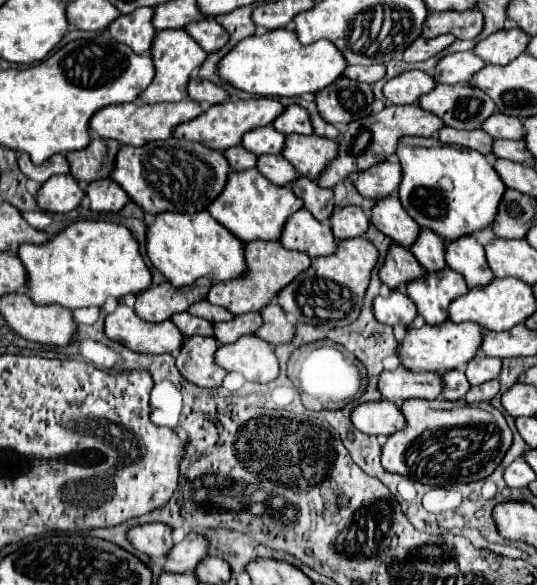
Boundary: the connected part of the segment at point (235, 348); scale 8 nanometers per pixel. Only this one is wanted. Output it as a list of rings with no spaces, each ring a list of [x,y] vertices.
[[[252,334],[220,346],[214,362],[224,370],[240,372],[250,382],[270,382],[278,376],[278,360],[270,344]]]

